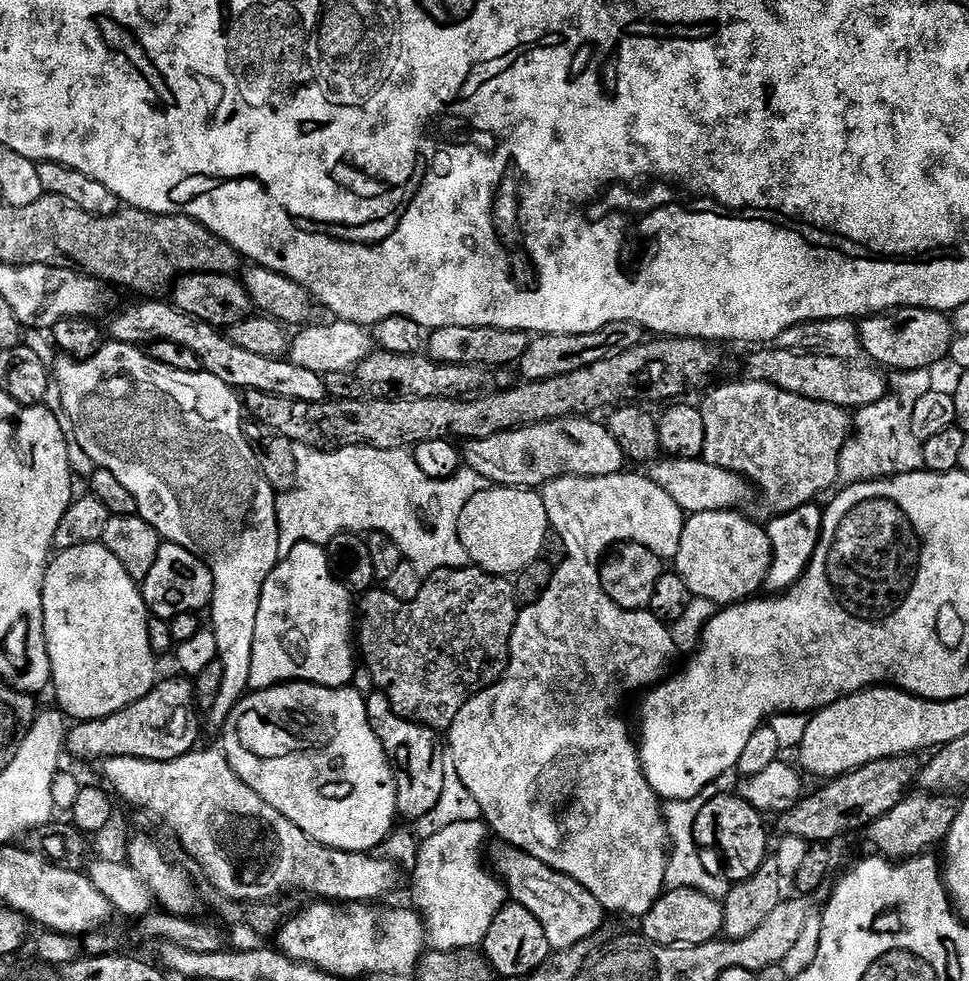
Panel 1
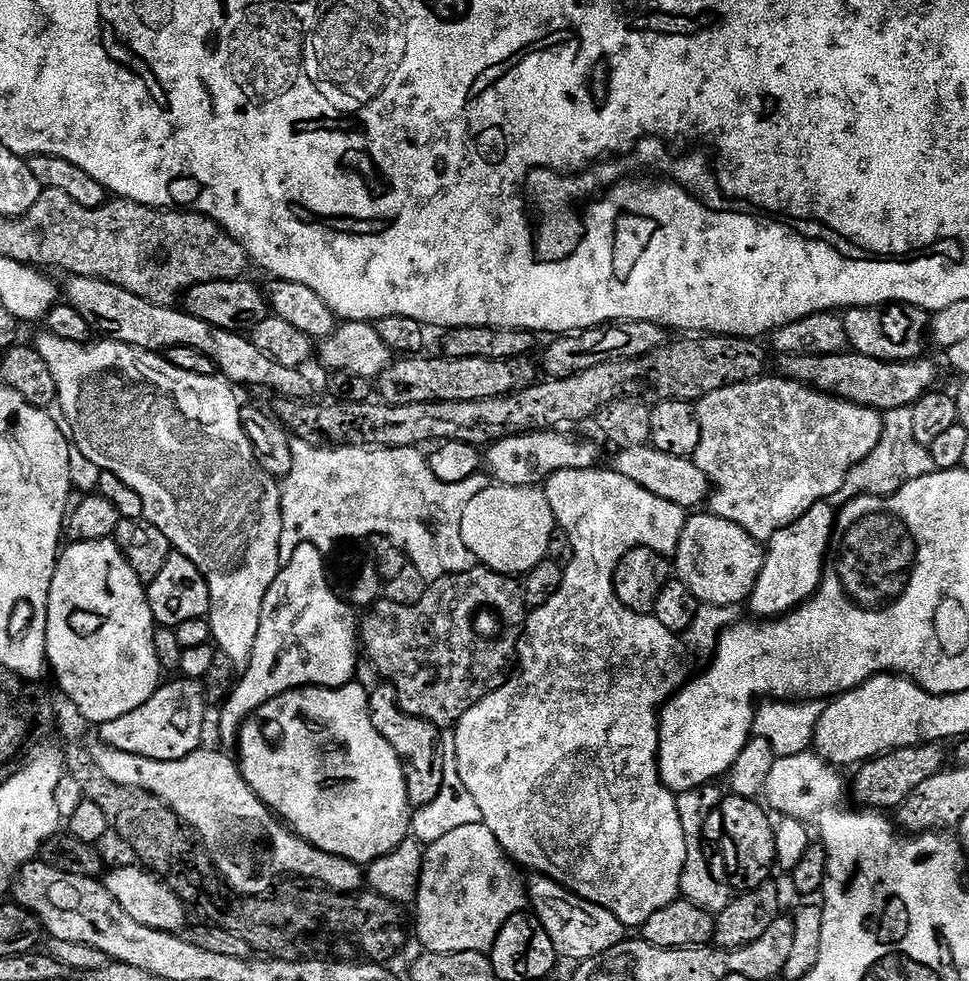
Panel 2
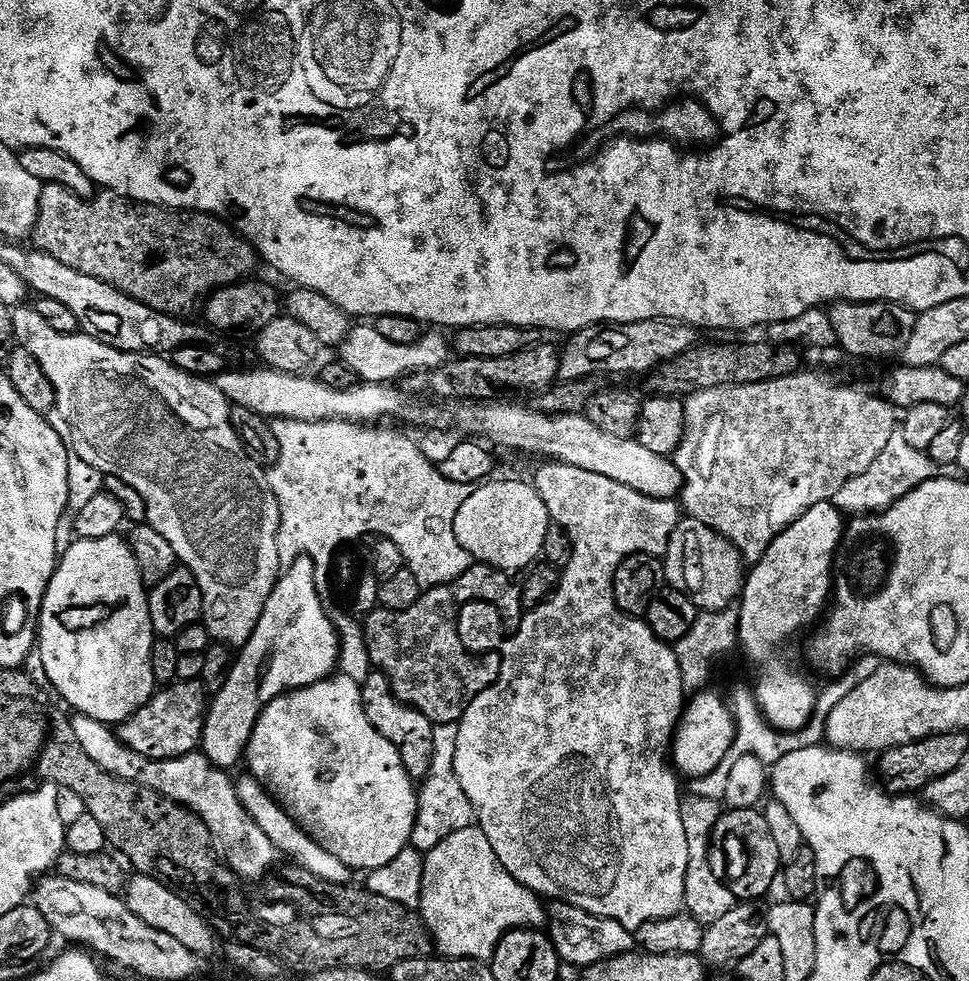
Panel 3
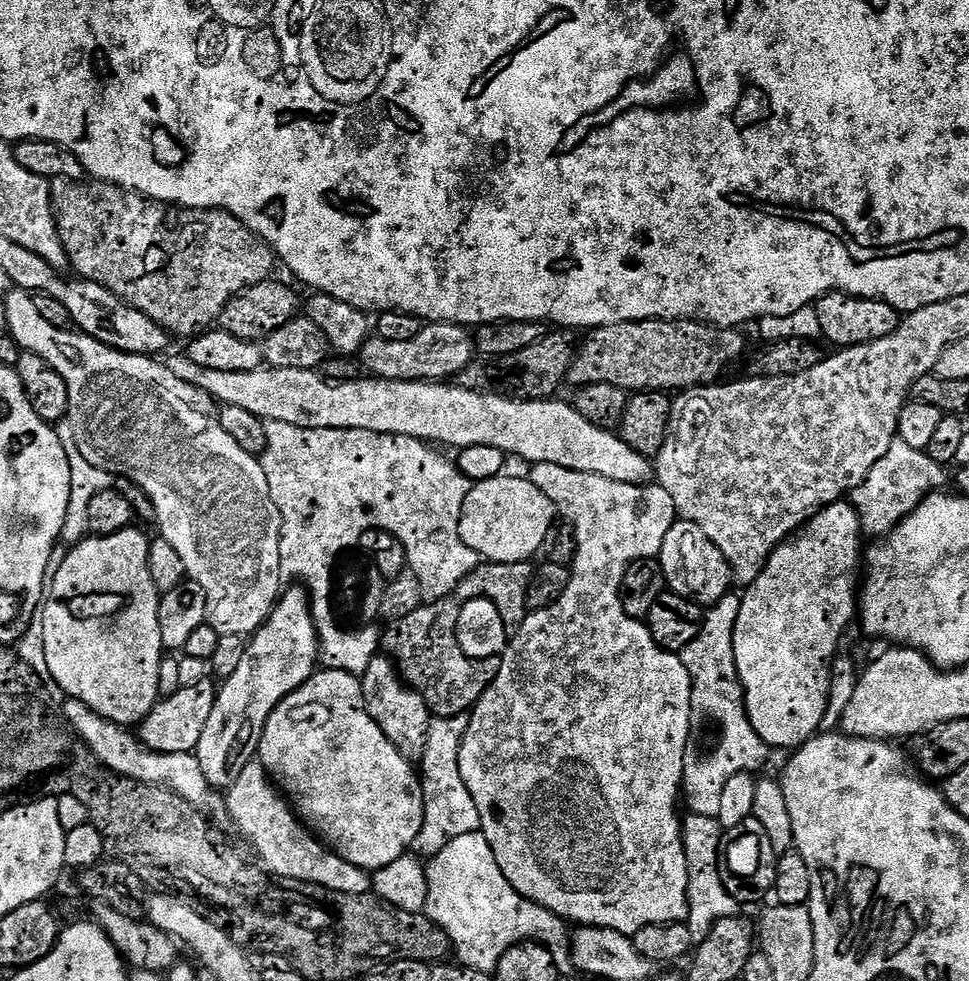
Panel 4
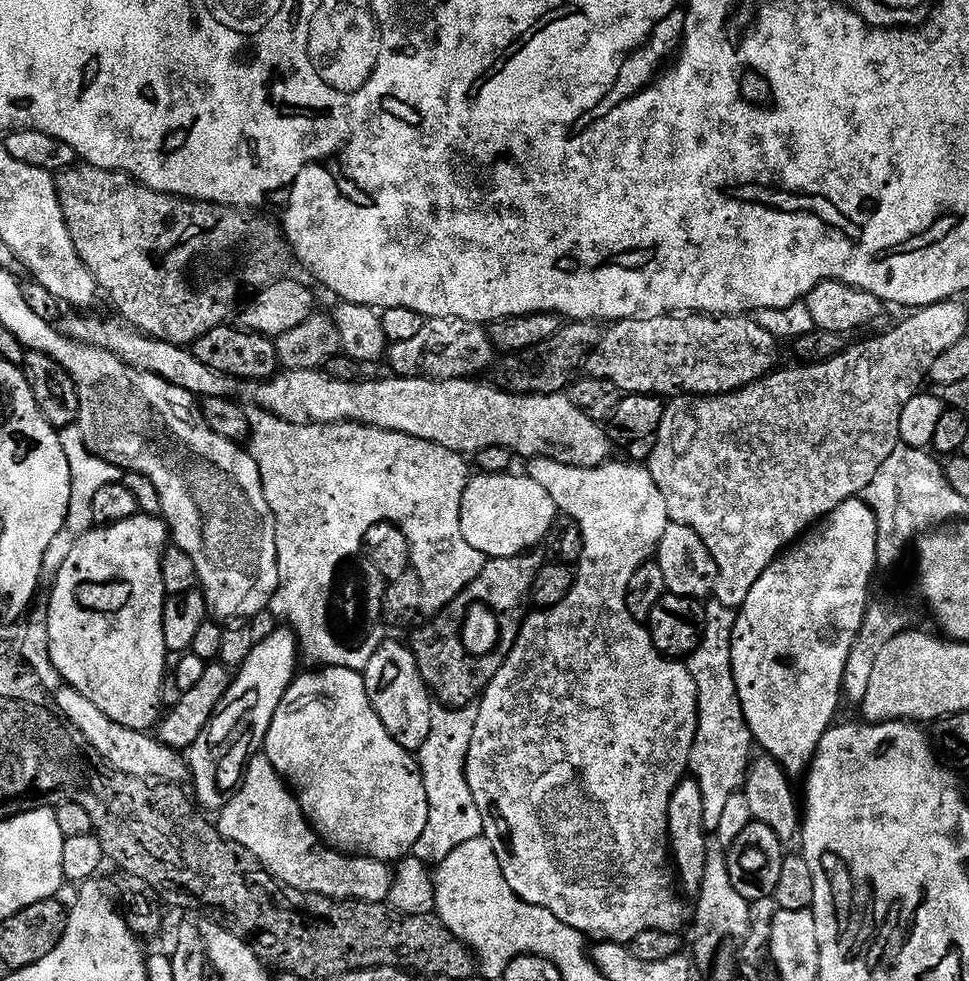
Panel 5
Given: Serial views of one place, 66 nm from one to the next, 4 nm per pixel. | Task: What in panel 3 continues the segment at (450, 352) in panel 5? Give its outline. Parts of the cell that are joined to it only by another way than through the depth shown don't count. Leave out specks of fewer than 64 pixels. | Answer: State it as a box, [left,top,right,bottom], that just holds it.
[338,322,454,384]

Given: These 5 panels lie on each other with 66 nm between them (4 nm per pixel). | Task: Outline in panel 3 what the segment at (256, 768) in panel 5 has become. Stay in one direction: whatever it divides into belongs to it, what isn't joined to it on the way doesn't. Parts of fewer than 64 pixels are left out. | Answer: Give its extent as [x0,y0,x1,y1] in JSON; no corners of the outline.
[236,774,353,886]

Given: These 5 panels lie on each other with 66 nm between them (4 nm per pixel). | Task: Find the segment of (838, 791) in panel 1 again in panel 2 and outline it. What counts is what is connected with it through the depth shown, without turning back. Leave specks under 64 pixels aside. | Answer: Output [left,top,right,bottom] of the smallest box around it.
[850,742,945,810]

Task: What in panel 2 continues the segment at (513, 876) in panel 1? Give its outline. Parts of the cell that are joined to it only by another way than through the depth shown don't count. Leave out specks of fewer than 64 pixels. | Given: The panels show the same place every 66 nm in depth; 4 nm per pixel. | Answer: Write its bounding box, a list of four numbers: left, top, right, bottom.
[526,874,626,962]

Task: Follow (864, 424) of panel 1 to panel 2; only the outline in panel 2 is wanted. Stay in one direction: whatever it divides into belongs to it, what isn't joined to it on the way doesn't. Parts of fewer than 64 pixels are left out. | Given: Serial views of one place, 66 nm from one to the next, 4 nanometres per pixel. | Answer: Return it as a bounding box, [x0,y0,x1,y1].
[831,408,937,506]

